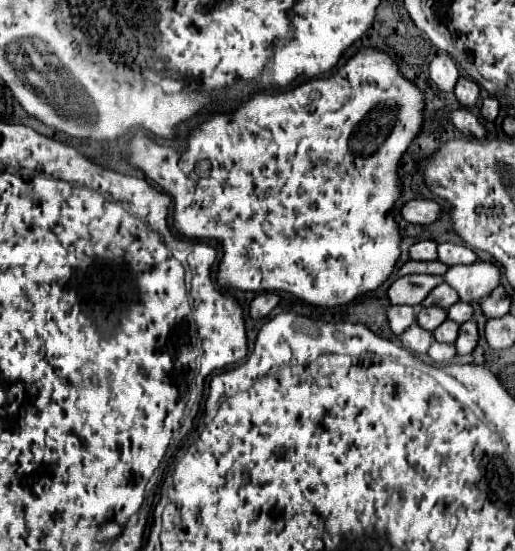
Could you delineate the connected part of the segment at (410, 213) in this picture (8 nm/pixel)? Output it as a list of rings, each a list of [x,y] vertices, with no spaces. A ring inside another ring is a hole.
[[[415,199],[415,201],[409,201],[401,209],[401,215],[409,223],[429,225],[429,223],[435,223],[443,215],[443,207],[433,199]]]

